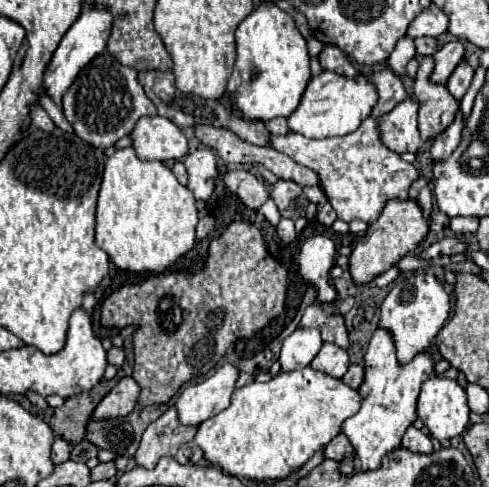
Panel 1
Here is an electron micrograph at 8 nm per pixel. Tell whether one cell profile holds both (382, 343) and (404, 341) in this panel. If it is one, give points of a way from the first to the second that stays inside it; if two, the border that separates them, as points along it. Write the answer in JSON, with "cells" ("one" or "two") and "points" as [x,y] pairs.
{"cells":"two","points":[[378,328],[386,329],[392,335],[397,361],[400,364],[410,363],[414,356],[429,351]]}

